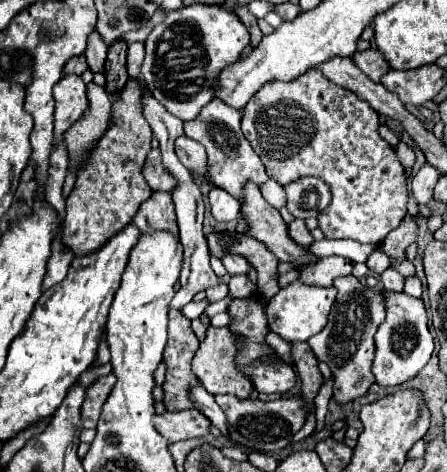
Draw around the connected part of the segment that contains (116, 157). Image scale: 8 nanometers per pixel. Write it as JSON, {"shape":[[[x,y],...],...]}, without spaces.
{"shape":[[[138,80],[126,82],[120,98],[112,106],[114,124],[100,138],[84,168],[80,168],[74,190],[66,198],[66,216],[60,238],[64,250],[70,250],[74,258],[96,252],[104,242],[108,242],[108,238],[124,230],[140,204],[152,194],[152,188],[142,176],[146,154],[152,148],[152,130],[142,116],[142,94],[144,88]]]}

